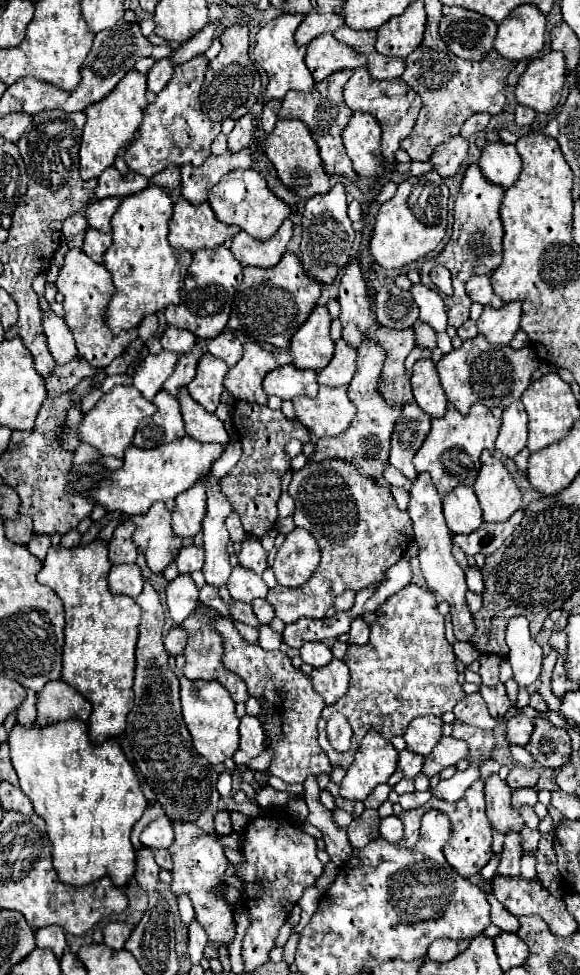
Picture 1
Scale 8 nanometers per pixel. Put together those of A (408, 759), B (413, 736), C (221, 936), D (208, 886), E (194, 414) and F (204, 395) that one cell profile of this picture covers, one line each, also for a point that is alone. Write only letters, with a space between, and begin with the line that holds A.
A
B
C D
E
F

